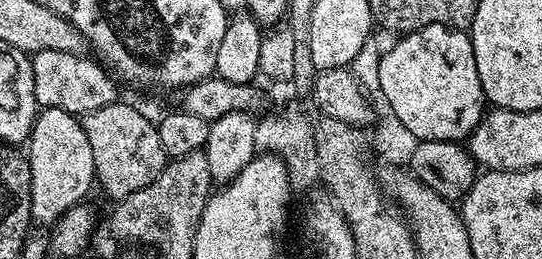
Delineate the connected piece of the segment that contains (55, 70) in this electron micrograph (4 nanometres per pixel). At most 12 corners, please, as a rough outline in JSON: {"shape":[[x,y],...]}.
{"shape":[[88,55],[31,59],[41,108],[80,118],[118,99],[114,77]]}

